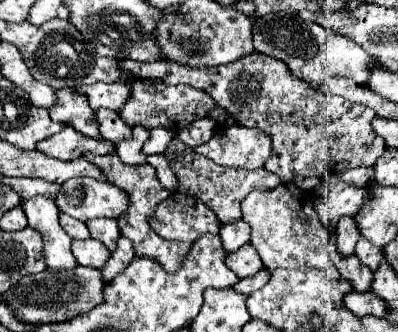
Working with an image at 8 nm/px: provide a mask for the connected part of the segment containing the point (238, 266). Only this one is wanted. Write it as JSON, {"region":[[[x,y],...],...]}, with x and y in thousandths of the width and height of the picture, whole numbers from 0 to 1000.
{"region":[[[618,735],[618,741],[598,747],[593,759],[573,765],[568,795],[583,819],[593,819],[598,837],[618,837],[618,831],[648,819],[653,807],[663,807],[663,795],[653,795],[653,771],[648,771],[643,747],[633,747],[633,735]]]}

